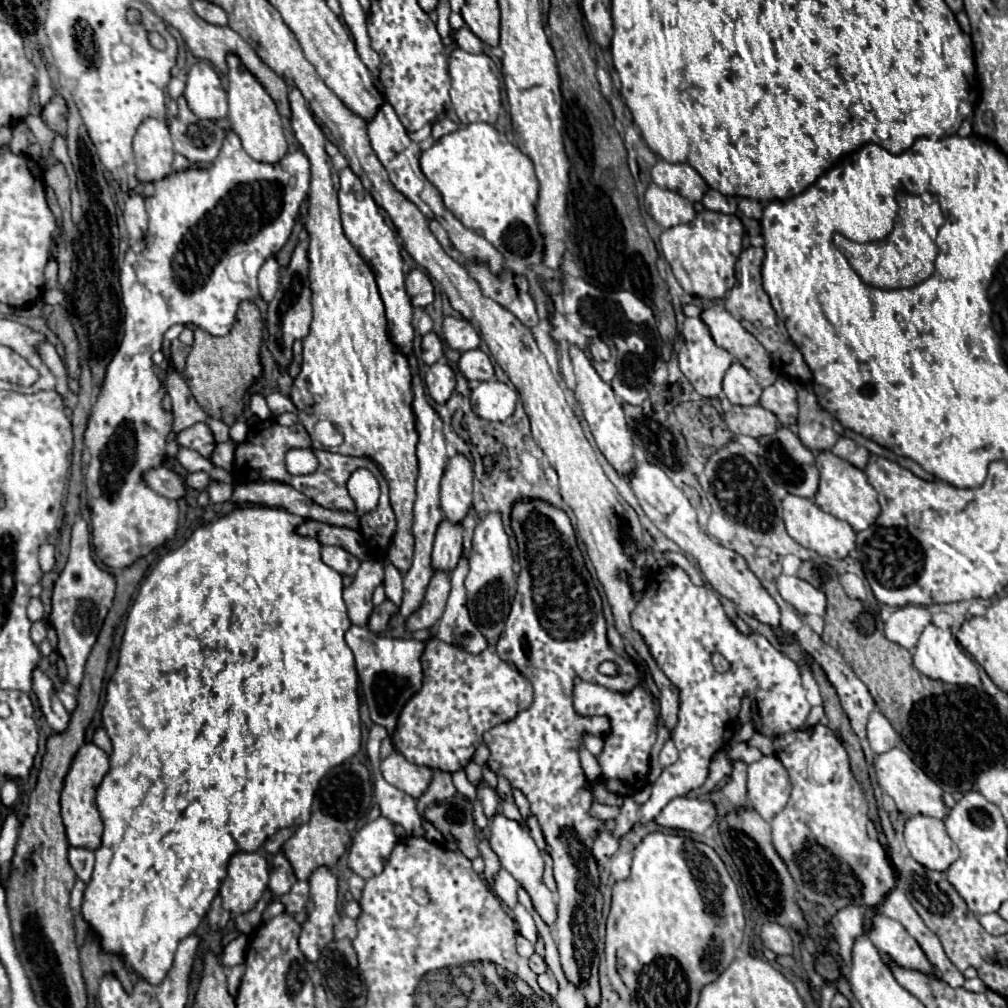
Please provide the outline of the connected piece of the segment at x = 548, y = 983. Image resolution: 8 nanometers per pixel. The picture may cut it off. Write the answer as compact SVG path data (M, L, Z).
M540 974L540 976L538 976L538 984L540 984L540 988L546 990L548 994L556 996L556 992L558 992L558 984L556 984L556 980L554 980L550 974Z

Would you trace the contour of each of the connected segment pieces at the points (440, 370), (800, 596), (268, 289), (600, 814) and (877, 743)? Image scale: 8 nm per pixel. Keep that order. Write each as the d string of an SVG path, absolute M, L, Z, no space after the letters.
M444 362L432 364L432 366L428 368L428 372L426 372L424 382L426 382L426 388L428 388L430 396L432 396L436 402L440 402L440 404L444 404L444 402L450 398L454 386L456 386L454 372L452 372L452 368L450 368L448 364L444 364Z
M782 574L778 578L778 592L802 616L806 616L806 614L824 616L824 612L826 612L826 596L818 588L808 584L806 580Z
M270 256L260 272L258 272L258 286L260 286L260 296L268 302L276 294L276 288L280 284L280 266L276 262L276 256Z
M594 804L592 806L592 816L600 818L600 820L612 820L620 814L618 806L606 806L606 804Z
M872 712L868 720L868 740L876 754L884 754L888 748L896 746L898 734L880 712Z

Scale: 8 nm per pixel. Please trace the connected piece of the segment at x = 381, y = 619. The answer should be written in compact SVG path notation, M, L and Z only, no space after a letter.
M384 600L380 606L374 608L370 620L368 620L368 628L374 632L382 632L384 626L388 626L388 620L392 614L398 614L398 606L390 600Z

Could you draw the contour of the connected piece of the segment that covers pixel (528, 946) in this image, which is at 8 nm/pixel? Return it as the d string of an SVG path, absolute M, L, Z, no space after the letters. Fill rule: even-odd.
M516 930L516 946L518 946L518 954L524 958L530 958L534 954L534 944L528 942L518 930Z

